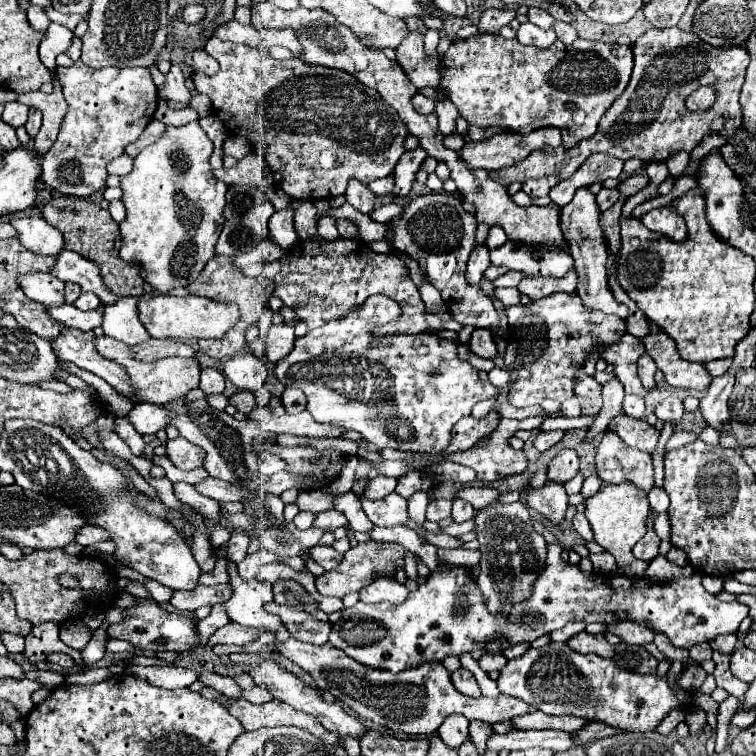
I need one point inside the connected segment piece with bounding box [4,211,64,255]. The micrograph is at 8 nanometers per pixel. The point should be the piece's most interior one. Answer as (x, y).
(34, 233)

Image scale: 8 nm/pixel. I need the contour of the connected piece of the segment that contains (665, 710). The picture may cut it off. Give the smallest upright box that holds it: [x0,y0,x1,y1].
[498,643,696,733]

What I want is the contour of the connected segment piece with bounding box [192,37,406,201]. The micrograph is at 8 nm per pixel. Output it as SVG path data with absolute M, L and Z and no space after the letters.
M210 37L204 49L220 63L220 71L214 77L196 73L192 77L196 91L206 93L212 99L214 111L224 119L234 135L246 137L252 149L266 157L272 175L278 179L276 185L280 185L288 197L316 201L344 195L350 179L358 179L368 185L374 179L390 175L400 155L406 151L402 145L406 127L400 123L398 113L394 113L394 109L386 105L376 91L362 85L356 77L350 77L350 73L308 65L294 57L276 61L254 47L236 45L216 37Z

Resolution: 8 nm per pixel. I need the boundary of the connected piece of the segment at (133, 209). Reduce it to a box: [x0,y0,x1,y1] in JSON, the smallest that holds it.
[120,121,228,293]

